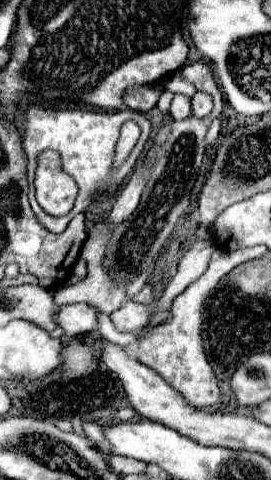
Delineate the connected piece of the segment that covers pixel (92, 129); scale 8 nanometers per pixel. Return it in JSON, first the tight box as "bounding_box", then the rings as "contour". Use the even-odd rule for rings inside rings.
{"bounding_box":[17,101,151,233],"contour":[[[31,101],[27,104],[19,106],[19,115],[17,116],[17,128],[23,136],[23,147],[25,147],[25,153],[27,153],[27,159],[29,159],[29,165],[27,165],[27,177],[29,177],[29,203],[31,203],[31,209],[35,211],[37,219],[53,233],[61,233],[65,231],[67,223],[81,211],[85,211],[93,199],[101,193],[101,191],[113,191],[121,185],[123,177],[133,171],[135,167],[135,161],[137,157],[141,155],[147,139],[149,139],[149,133],[151,133],[151,123],[149,119],[143,115],[143,113],[137,113],[133,109],[121,109],[121,111],[105,111],[105,113],[99,113],[99,111],[89,111],[89,109],[49,109],[43,107],[41,103],[37,101]],[[125,121],[135,121],[139,127],[141,127],[141,137],[139,137],[139,143],[135,145],[133,153],[129,155],[129,159],[119,167],[119,169],[113,169],[113,157],[115,157],[115,143],[119,139],[119,129]],[[45,149],[53,149],[61,155],[61,165],[63,165],[63,171],[69,173],[75,181],[77,181],[77,187],[79,187],[79,193],[77,193],[77,199],[75,199],[75,207],[65,215],[65,217],[53,217],[53,215],[47,215],[39,203],[35,201],[35,191],[33,191],[33,177],[35,177],[35,171],[37,171],[37,155],[43,153]]]}

